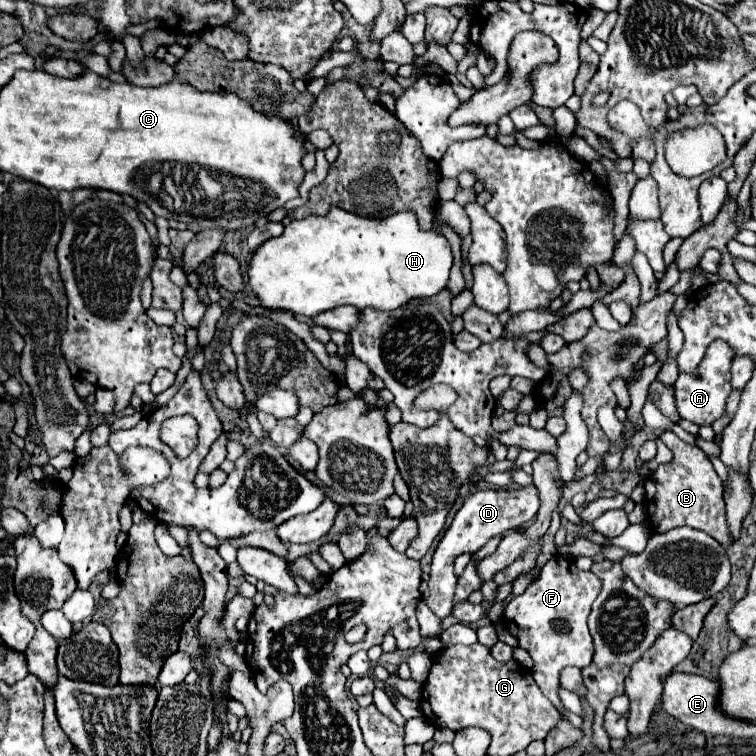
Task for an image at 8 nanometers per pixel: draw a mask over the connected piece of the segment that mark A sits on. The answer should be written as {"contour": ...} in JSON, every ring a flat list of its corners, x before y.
{"contour":[[716,340,714,344,710,344,710,348,708,348,708,352,698,368,700,370,698,378,690,376,690,374,678,376,674,388,676,388,676,406,678,406,680,418,696,422,698,426,706,426,724,414,726,398,732,392,732,388,730,388,730,364,732,364,730,348,726,348,726,344,722,344,722,340]]}

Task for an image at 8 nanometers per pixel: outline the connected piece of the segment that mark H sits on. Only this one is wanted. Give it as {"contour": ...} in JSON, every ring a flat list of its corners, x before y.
{"contour":[[330,208,326,216,306,216,284,228,284,234,268,240,250,258,250,288,268,308,288,310,292,314,316,316,344,304,356,308,396,310,410,300,430,298,446,288,454,256,450,242,436,230,422,230,414,212,396,212,388,218,362,218,342,208]]}

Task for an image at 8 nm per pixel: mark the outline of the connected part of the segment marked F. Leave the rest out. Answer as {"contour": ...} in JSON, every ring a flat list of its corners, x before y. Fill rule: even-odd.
{"contour":[[554,556,542,566,540,578,526,588,524,594,516,596,504,610,504,622,512,636,516,636,518,646,524,648,532,660,532,676,546,698,562,708,558,698,558,676,566,666,585,668,592,660,594,646,588,632,588,614,594,598,600,592,600,580,592,572,582,572,576,568,574,560,566,556]]}

